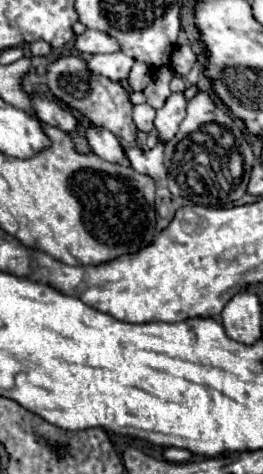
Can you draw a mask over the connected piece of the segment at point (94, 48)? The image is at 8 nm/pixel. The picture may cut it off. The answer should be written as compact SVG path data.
M86 30L84 34L76 36L76 50L82 54L100 54L100 52L116 52L120 48L120 42L114 36L108 36L106 32Z

